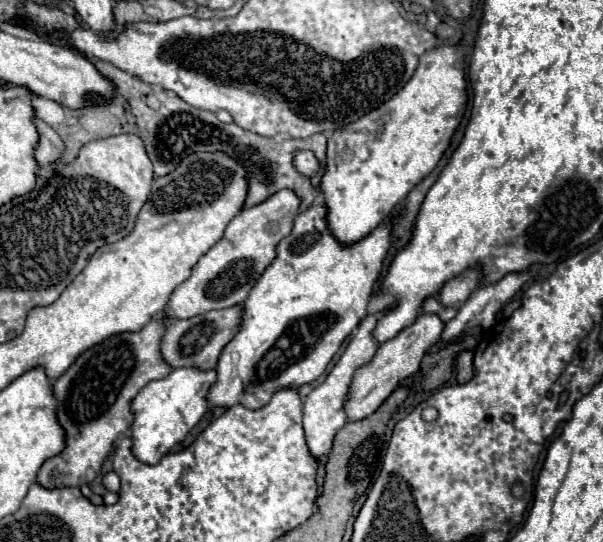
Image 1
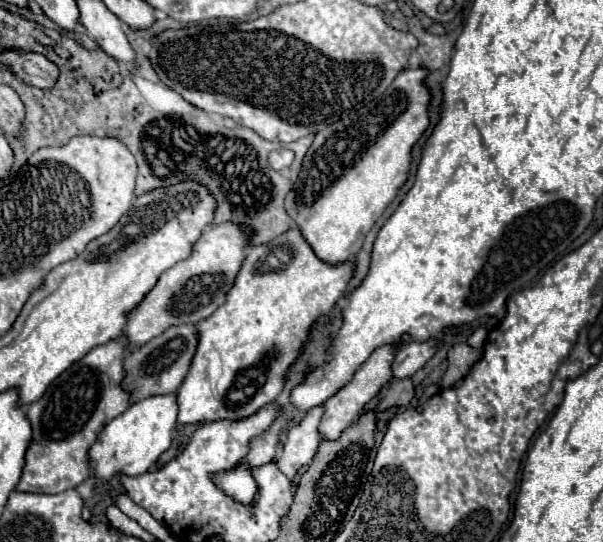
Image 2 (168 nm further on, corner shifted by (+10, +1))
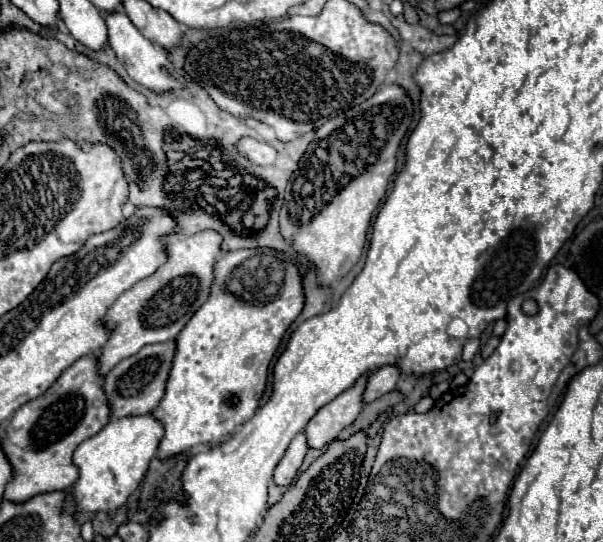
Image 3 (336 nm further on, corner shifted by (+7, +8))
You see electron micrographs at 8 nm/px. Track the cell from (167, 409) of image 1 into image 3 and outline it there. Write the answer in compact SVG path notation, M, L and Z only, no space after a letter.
M151 414L125 416L119 420L111 420L101 432L79 444L73 452L73 464L79 470L79 478L69 490L75 502L75 510L113 512L123 506L127 498L135 492L135 488L141 484L163 434L163 424Z

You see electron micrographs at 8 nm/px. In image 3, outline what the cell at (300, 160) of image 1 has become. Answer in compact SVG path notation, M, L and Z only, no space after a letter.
M241 138L237 142L237 152L257 166L269 166L275 162L277 156L277 152L267 142L259 142L255 138Z

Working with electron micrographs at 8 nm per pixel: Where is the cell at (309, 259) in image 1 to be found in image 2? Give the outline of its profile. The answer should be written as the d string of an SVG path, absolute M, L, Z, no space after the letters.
M298 227L288 229L286 233L274 237L272 241L268 241L268 243L264 243L264 245L254 245L254 247L250 247L250 249L246 251L246 261L244 261L244 265L242 265L242 269L240 269L240 273L238 273L238 277L236 277L236 283L234 283L234 287L230 289L228 297L226 297L226 303L220 305L218 311L214 311L214 315L210 315L210 319L204 319L204 321L198 323L198 349L196 349L196 355L194 355L194 359L192 359L192 367L190 367L190 371L188 371L188 375L186 375L186 379L184 379L184 383L180 385L178 395L176 395L176 397L178 397L178 407L180 407L180 411L178 411L178 423L202 423L202 421L216 421L216 419L242 419L242 417L248 417L248 415L256 413L262 405L272 403L272 401L280 395L280 391L284 389L284 377L286 377L286 373L288 373L288 367L292 367L294 361L302 355L302 349L304 349L304 345L306 345L306 341L308 341L310 327L312 327L320 317L328 319L328 317L334 313L338 299L344 297L344 291L346 291L346 287L348 287L348 281L350 281L352 275L354 275L354 267L356 267L354 261L344 261L344 263L340 263L340 265L330 265L330 263L318 259L318 257L314 255L312 247L306 243L302 231L298 231Z

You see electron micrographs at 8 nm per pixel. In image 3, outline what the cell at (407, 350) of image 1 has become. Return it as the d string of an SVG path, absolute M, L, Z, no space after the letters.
M367 376L359 378L353 388L345 390L335 400L325 404L313 416L313 420L309 420L309 424L305 428L309 448L327 446L329 442L333 442L337 438L337 434L343 428L347 428L347 426L351 426L355 422L355 418L359 416L359 412L363 408L361 394L365 390L365 380L367 380Z

